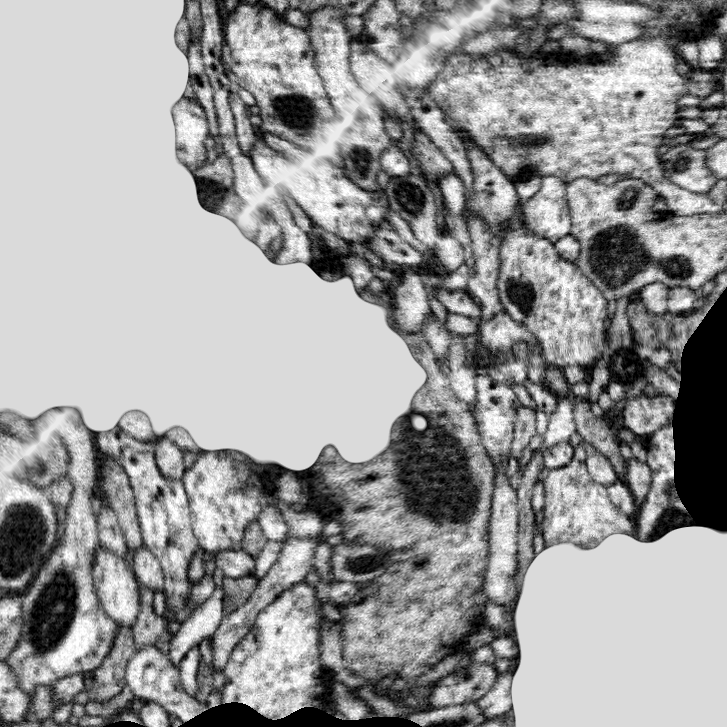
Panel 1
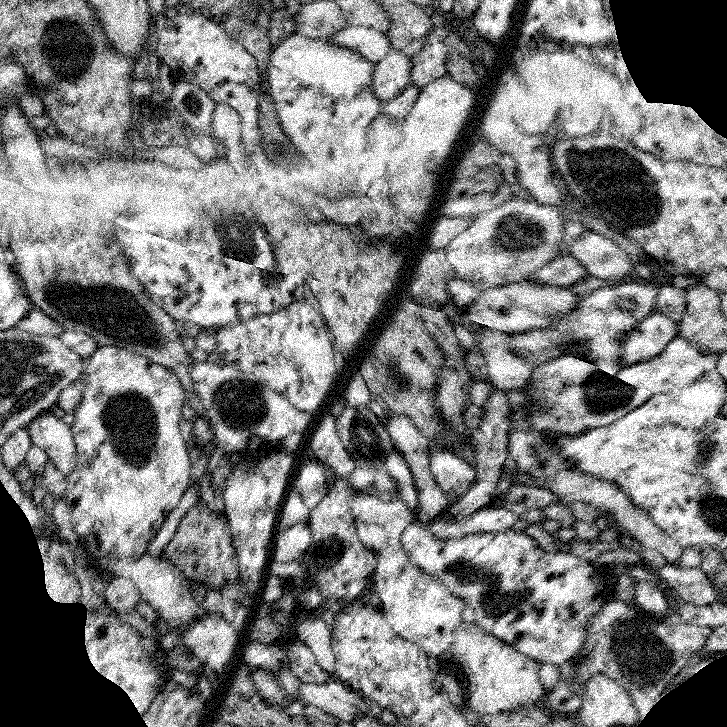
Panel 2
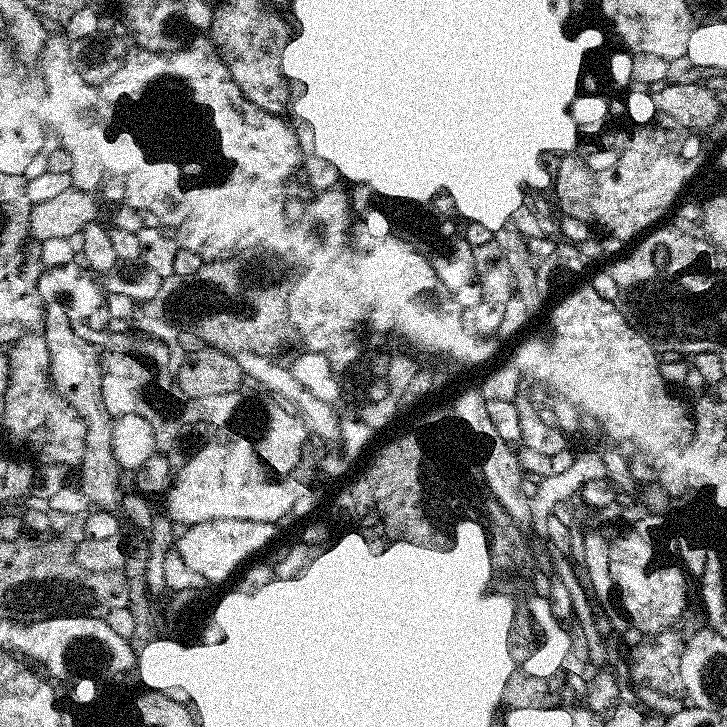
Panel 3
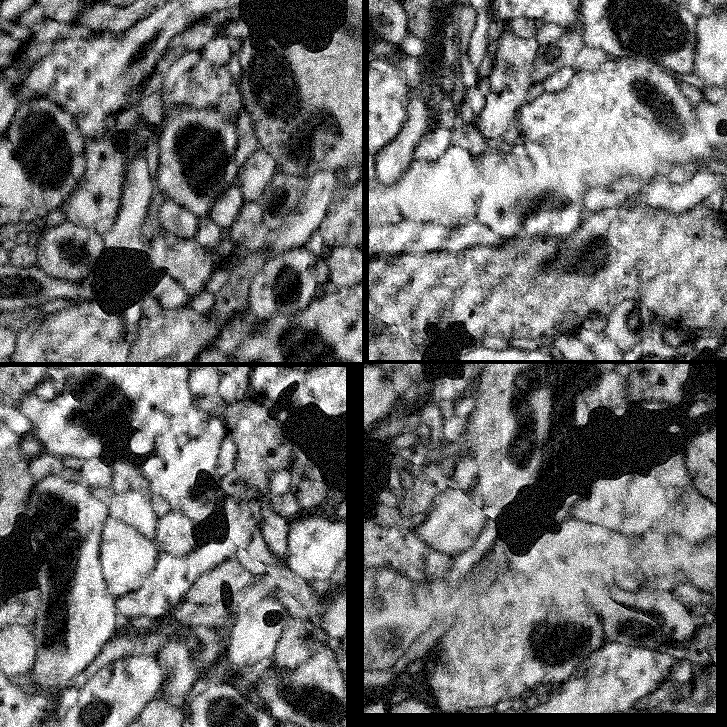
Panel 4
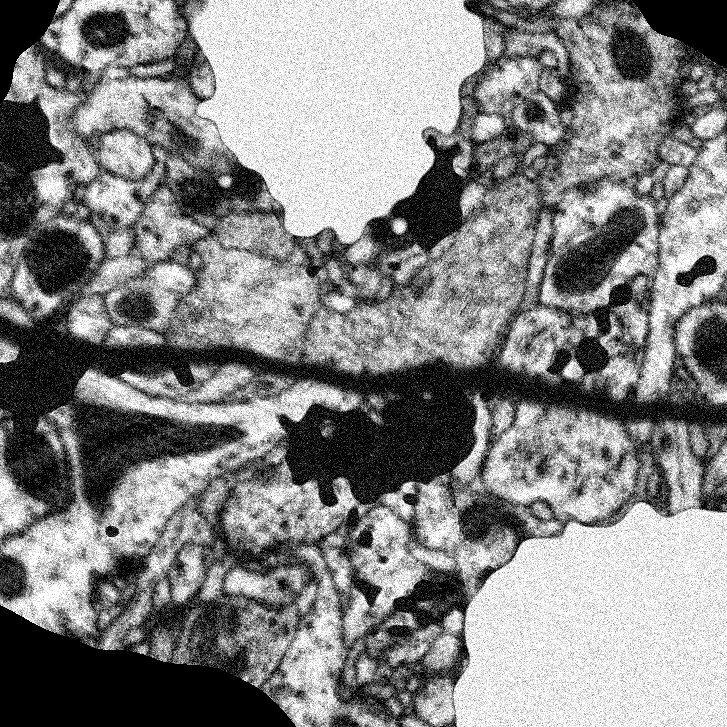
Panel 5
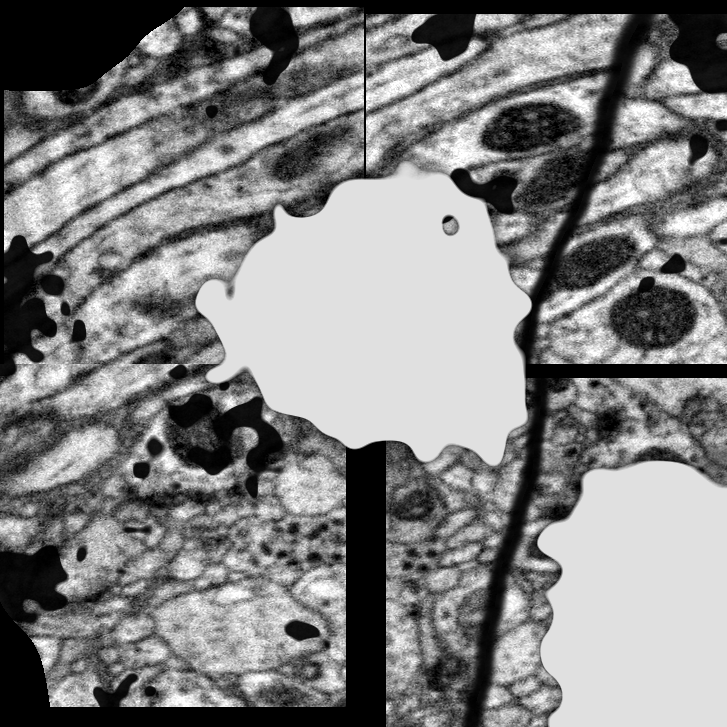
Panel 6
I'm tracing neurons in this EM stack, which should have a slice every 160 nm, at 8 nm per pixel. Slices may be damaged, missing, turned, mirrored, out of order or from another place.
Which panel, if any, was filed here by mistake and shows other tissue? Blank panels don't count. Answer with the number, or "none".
6

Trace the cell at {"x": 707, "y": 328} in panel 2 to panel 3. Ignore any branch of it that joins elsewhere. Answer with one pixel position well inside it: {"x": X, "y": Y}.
{"x": 63, "y": 216}

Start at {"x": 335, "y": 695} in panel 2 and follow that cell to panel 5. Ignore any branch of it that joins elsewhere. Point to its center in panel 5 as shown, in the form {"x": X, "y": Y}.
{"x": 444, "y": 654}

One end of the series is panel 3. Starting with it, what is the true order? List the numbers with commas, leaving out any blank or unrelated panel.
3, 1, 4, 5, 2

